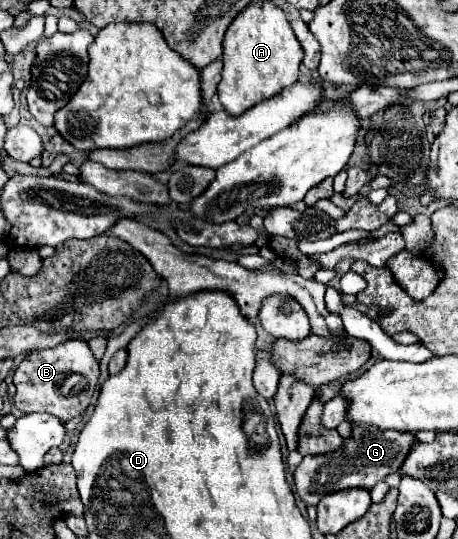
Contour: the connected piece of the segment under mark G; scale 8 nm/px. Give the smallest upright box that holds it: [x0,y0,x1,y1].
[294,427,414,505]

